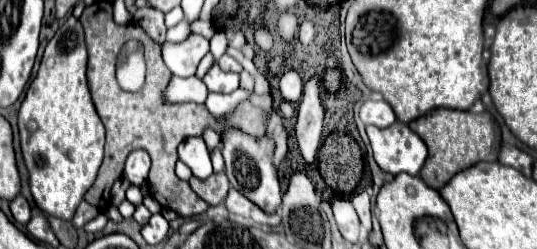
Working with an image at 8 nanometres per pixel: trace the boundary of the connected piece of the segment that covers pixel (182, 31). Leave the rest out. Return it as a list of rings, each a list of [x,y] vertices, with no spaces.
[[[179,23],[177,27],[171,27],[171,29],[167,31],[167,41],[169,41],[169,43],[179,43],[179,41],[185,41],[187,35],[189,35],[187,23]]]

